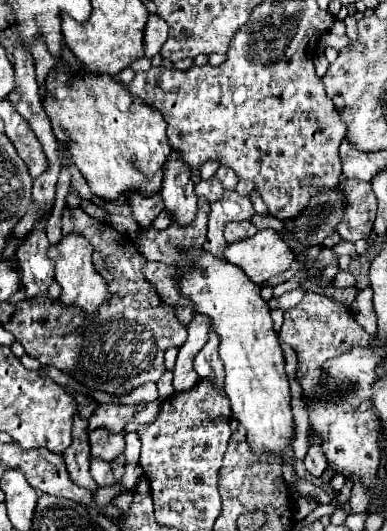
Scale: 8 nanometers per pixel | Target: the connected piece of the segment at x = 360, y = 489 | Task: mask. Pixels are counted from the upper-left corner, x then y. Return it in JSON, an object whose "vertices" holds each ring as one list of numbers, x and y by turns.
{"vertices":[[354,484,352,496,350,496,348,504,350,504,352,514,360,514,360,512,366,512,366,510,368,510,368,500,366,500,366,490,364,490,364,486]]}

